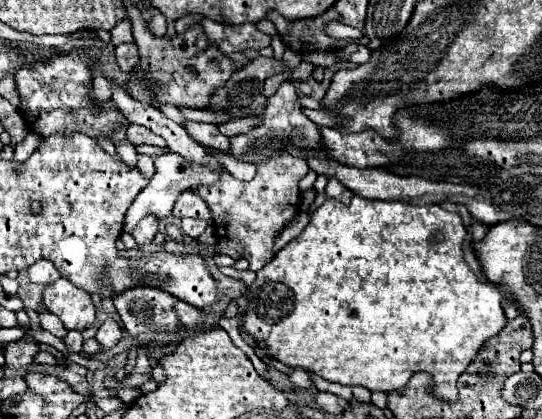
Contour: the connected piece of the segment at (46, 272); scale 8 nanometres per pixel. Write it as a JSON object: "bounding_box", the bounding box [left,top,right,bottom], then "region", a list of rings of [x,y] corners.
{"bounding_box":[29,260,61,284],"region":[[[39,260],[29,268],[29,278],[31,278],[31,282],[51,284],[57,278],[61,278],[61,274],[59,274],[59,270],[55,268],[55,264],[51,260]]]}

